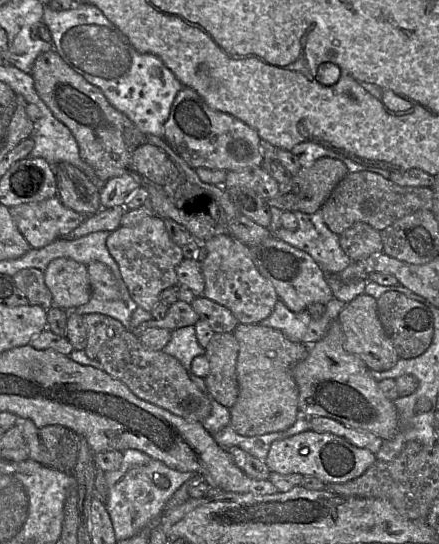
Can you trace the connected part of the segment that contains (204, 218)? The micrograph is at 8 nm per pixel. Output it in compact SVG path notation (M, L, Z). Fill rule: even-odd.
M51 49L40 54L34 61L31 75L38 95L53 115L70 129L78 143L80 157L94 169L101 181L125 174L136 174L141 179L141 186L149 193L148 204L158 216L181 224L200 243L227 233L229 223L239 212L226 189L201 181L195 169L190 167L163 137L141 132L125 114L111 105L101 89L74 71L56 50Z

